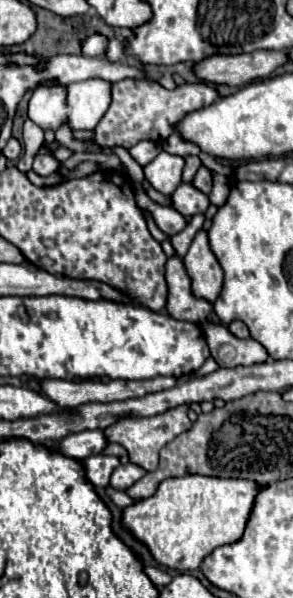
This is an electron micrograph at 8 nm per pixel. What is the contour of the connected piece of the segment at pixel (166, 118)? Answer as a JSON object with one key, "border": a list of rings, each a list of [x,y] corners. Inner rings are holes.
{"border":[[[125,78],[111,84],[111,106],[95,128],[95,142],[99,146],[121,146],[131,148],[141,140],[163,144],[175,130],[175,124],[189,112],[211,106],[217,100],[217,90],[203,82],[183,84],[175,90],[165,90],[151,78]]]}

